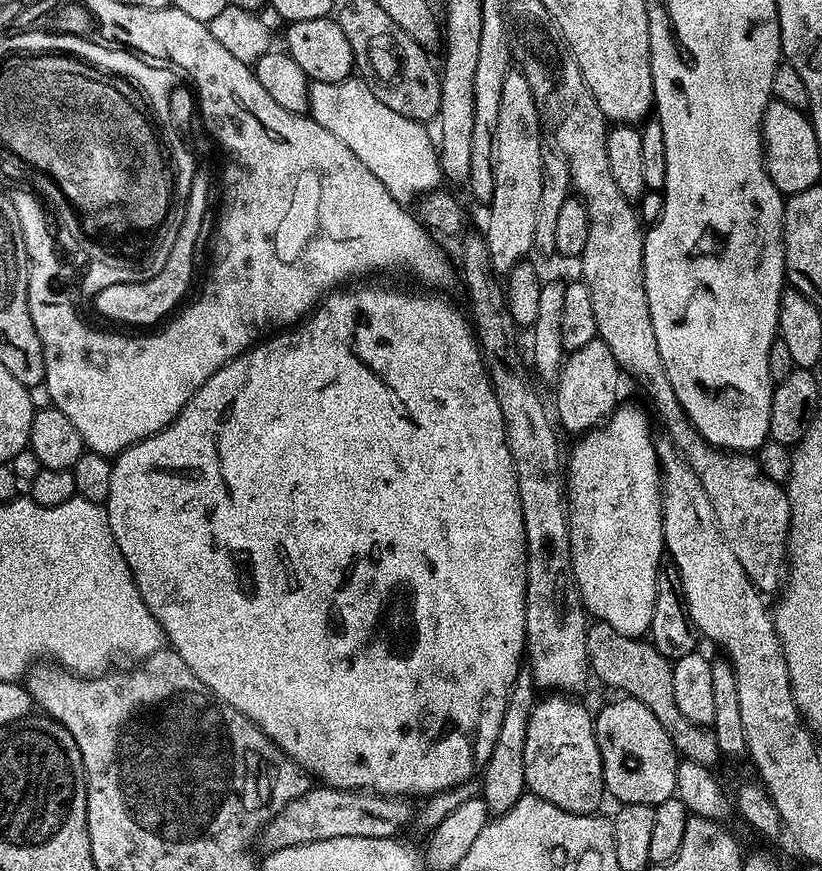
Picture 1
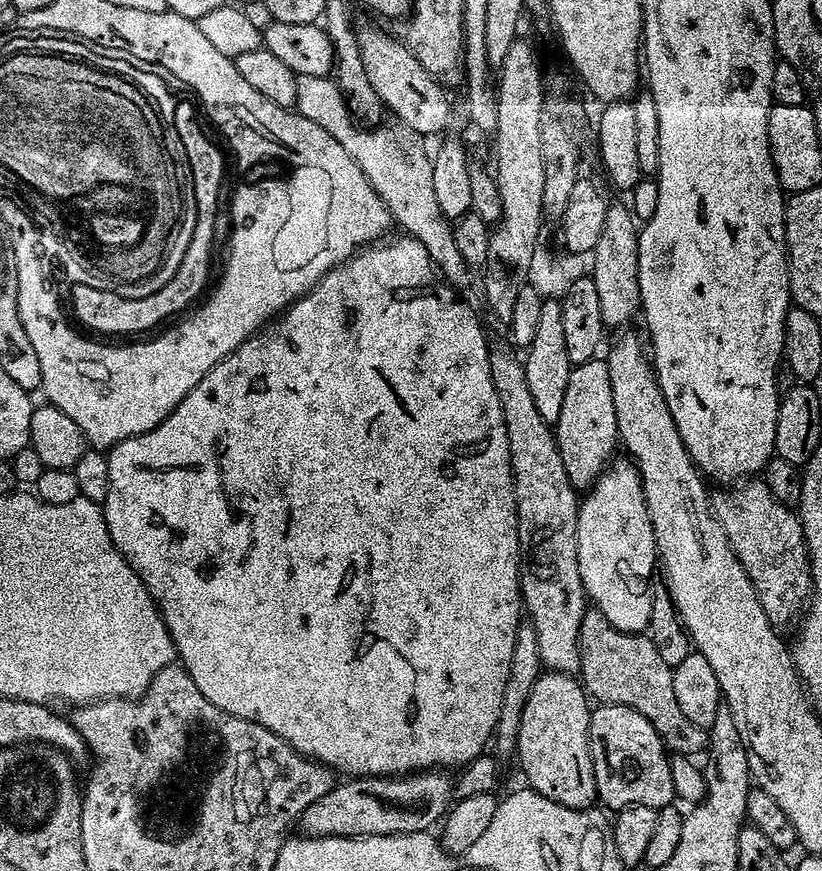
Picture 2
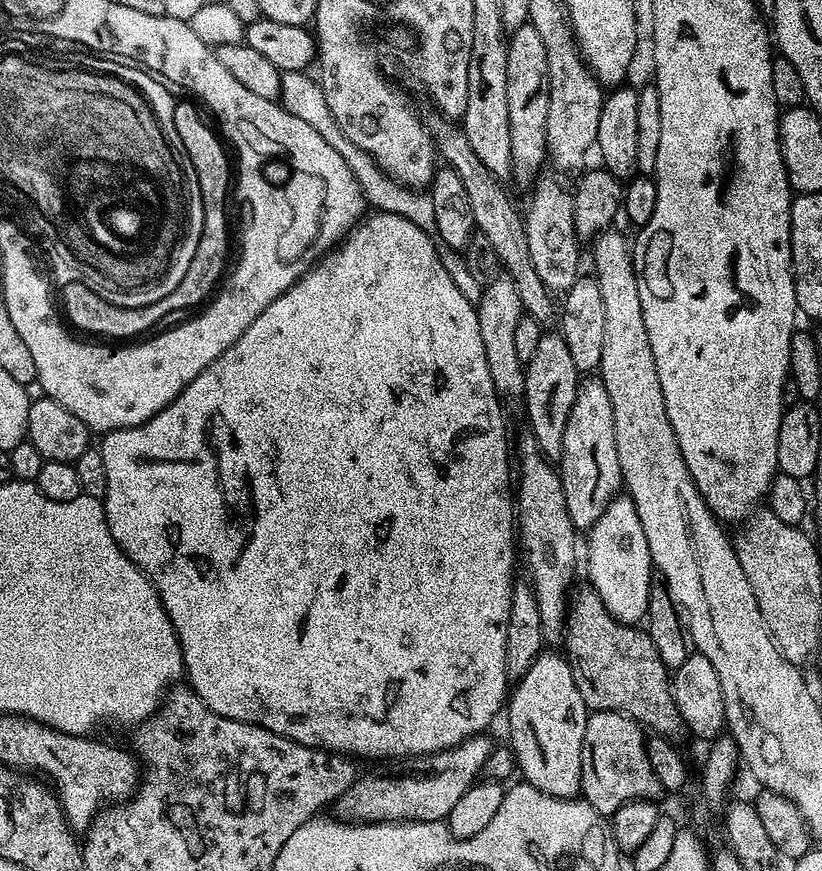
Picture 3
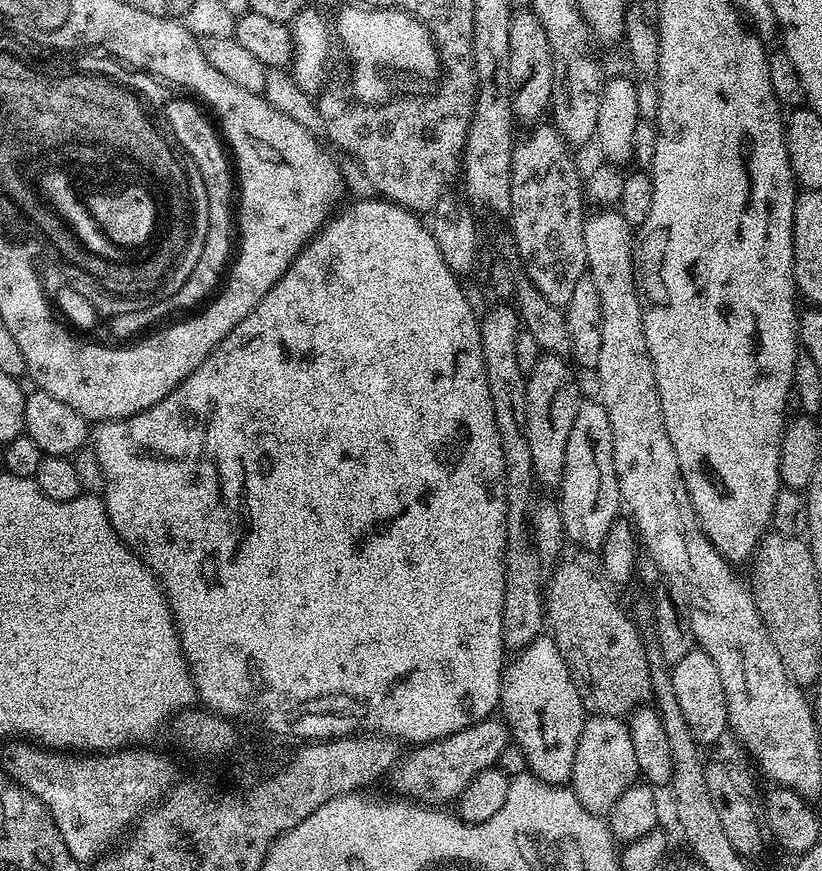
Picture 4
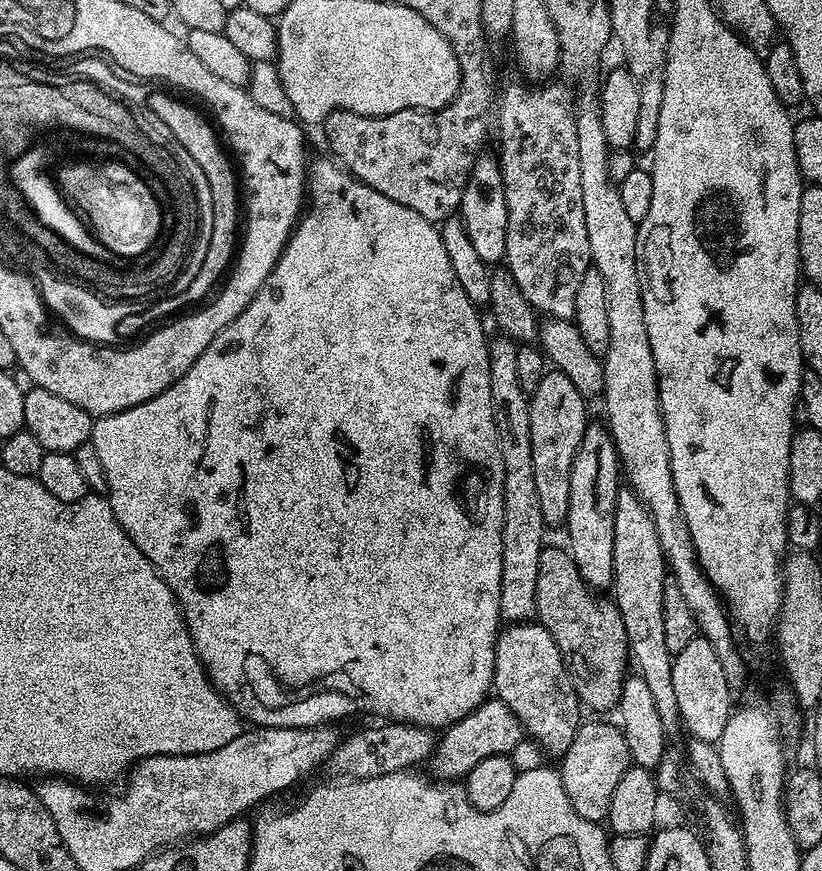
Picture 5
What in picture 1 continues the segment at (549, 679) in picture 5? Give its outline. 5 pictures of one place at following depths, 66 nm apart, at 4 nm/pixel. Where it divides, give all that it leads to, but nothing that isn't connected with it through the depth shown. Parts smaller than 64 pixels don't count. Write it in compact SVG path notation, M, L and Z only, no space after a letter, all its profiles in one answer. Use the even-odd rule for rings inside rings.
M552 698L549 704L537 703L535 707L531 709L530 715L528 717L528 729L526 730L526 748L524 750L524 782L527 791L534 796L540 796L546 802L550 802L554 806L558 806L562 810L567 812L572 812L575 816L587 816L589 814L595 813L596 808L600 804L600 799L605 799L606 789L604 786L604 763L600 757L600 748L596 745L596 733L594 731L594 720L588 712L580 704L575 704L572 698Z

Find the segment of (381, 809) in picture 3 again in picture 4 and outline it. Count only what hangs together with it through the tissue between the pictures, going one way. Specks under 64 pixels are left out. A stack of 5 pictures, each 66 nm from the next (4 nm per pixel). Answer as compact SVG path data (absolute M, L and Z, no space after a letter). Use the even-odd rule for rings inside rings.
M489 718L469 728L458 730L441 740L413 747L401 755L398 766L393 768L390 773L390 781L392 780L391 791L407 799L429 806L444 806L447 805L447 800L452 800L452 802L459 801L462 790L466 790L466 786L470 786L470 782L474 777L482 774L482 770L499 765L502 758L502 750L506 750L506 746L509 743L510 733L503 719Z

